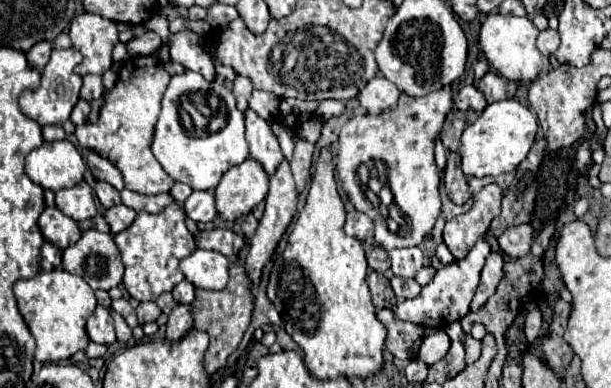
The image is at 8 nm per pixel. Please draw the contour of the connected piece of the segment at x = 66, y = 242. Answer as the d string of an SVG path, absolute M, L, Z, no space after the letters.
M46 207L42 211L42 215L38 217L38 227L44 235L46 241L50 241L52 245L56 245L58 249L66 249L70 245L74 245L80 239L80 229L78 223L70 217L66 217L60 209L50 209Z

